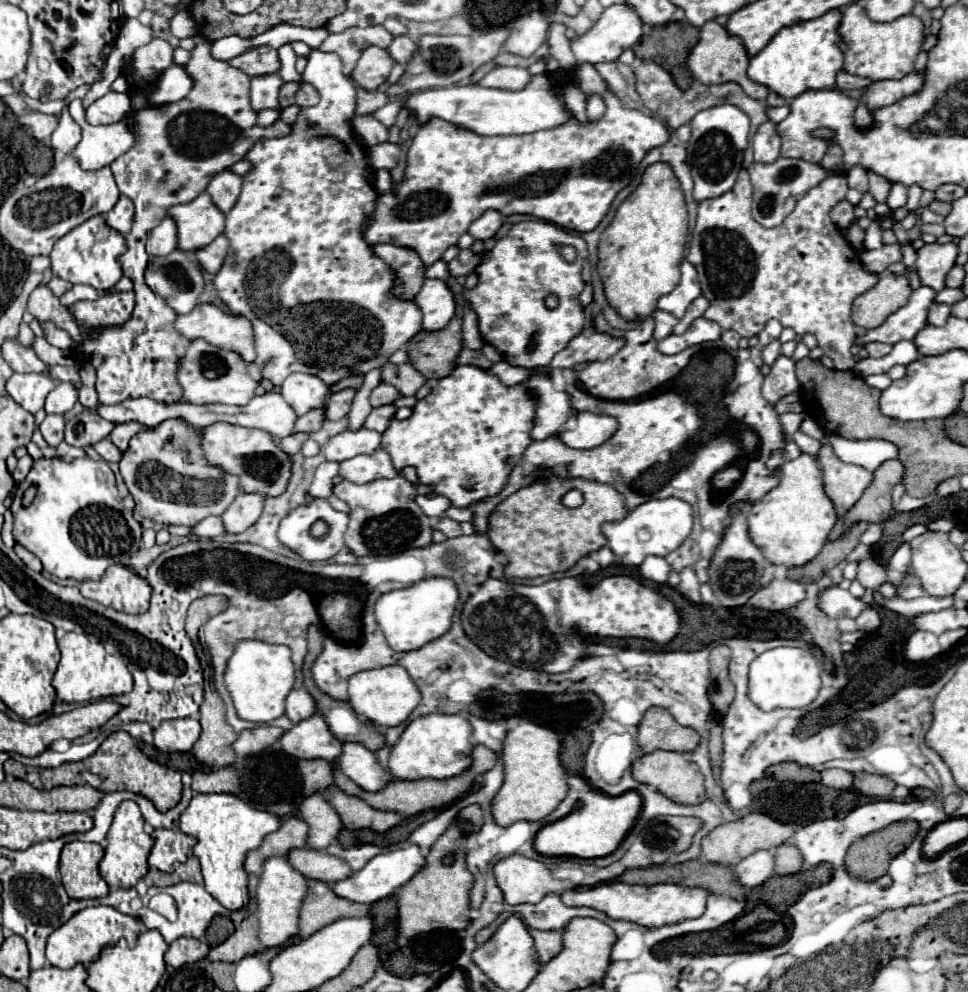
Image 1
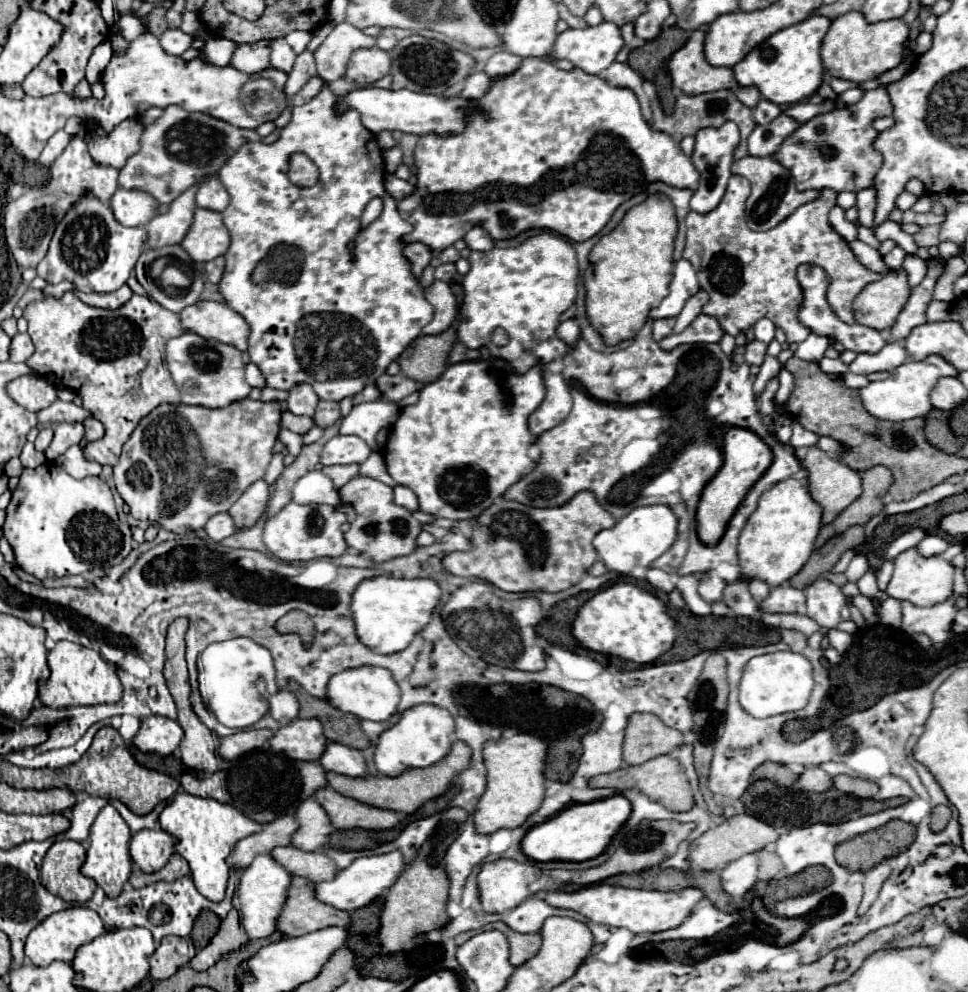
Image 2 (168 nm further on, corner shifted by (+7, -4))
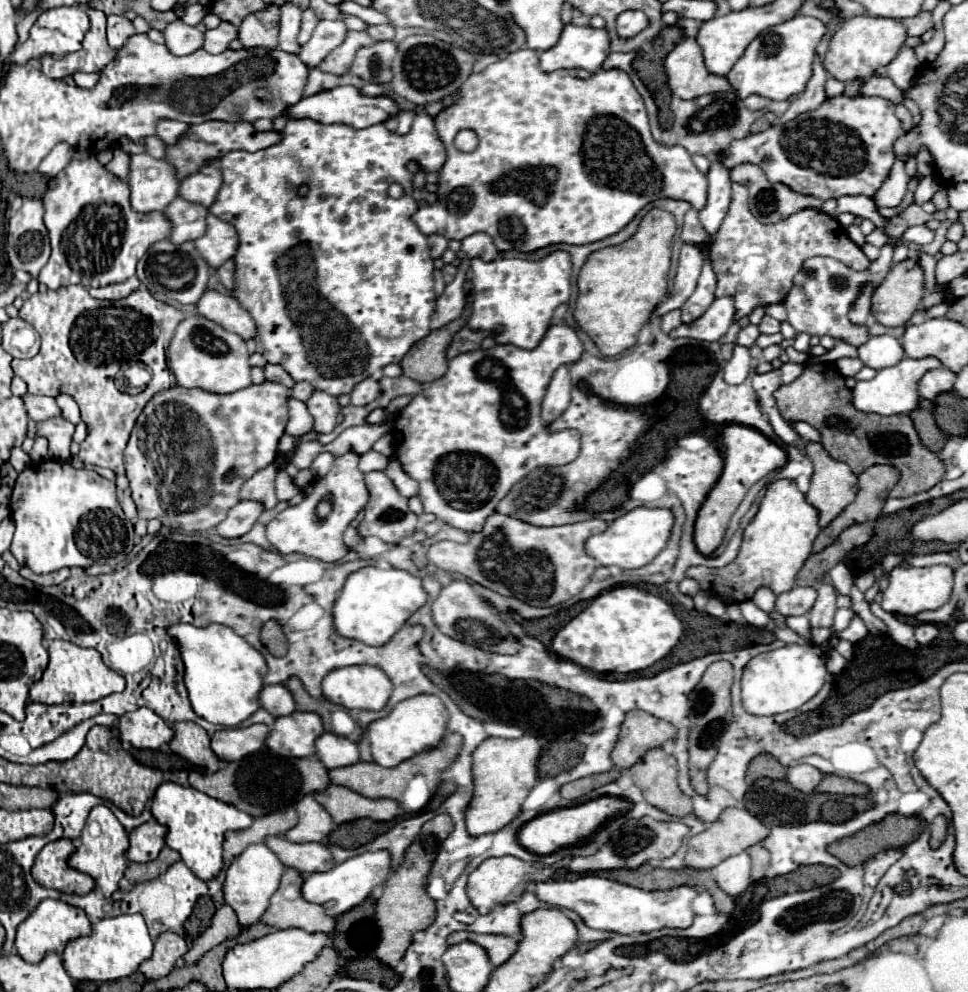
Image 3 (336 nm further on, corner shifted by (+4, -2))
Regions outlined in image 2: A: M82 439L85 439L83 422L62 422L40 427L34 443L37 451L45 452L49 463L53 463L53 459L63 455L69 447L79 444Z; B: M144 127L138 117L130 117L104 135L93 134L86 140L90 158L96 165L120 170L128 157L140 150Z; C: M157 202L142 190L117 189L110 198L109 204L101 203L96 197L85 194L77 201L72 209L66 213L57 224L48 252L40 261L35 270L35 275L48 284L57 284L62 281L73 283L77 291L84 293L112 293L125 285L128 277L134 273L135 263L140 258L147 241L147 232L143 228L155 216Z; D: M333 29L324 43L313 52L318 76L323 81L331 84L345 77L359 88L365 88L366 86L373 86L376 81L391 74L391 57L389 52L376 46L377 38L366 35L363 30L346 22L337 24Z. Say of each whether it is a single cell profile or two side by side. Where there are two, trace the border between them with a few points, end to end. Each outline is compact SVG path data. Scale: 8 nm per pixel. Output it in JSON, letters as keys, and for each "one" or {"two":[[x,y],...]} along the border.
{"A":{"two":[[53,425],[53,436],[45,452]]},"B":"one","C":{"two":[[109,204],[111,213],[121,224],[142,227]]},"D":{"two":[[375,46],[358,48],[349,57],[345,68],[345,76]]}}

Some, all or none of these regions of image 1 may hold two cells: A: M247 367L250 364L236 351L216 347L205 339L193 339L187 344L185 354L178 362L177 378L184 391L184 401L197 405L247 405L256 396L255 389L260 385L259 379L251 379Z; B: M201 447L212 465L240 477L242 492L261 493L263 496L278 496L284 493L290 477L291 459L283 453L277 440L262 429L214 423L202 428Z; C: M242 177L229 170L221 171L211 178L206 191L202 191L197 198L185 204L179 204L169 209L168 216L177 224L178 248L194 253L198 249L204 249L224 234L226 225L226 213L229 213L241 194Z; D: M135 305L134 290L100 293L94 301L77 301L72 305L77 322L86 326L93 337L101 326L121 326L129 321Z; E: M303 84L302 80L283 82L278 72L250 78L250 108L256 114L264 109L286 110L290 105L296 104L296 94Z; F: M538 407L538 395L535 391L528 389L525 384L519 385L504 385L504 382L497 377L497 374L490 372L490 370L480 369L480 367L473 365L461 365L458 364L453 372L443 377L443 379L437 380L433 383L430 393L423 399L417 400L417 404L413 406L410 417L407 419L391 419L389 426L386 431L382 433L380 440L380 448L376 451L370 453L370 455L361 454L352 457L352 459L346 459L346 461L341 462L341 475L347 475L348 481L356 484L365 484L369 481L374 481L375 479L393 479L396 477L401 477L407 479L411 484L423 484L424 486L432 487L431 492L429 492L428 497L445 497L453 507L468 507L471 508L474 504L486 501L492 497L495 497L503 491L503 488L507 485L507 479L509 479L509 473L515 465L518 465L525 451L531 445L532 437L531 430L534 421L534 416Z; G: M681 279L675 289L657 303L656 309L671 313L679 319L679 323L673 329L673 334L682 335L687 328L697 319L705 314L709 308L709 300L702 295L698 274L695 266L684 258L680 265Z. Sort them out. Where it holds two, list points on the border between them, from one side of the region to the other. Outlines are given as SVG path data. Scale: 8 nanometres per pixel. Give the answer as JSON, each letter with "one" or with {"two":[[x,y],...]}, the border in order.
{"A":"one","B":"one","C":{"two":[[205,192],[212,202],[225,214]]},"D":"one","E":{"two":[[284,82],[278,93],[280,109]]},"F":{"two":[[380,448],[387,453],[396,468],[411,467],[416,473],[419,483]]},"G":{"two":[[701,295],[697,296],[686,307],[684,314],[679,320]]}}

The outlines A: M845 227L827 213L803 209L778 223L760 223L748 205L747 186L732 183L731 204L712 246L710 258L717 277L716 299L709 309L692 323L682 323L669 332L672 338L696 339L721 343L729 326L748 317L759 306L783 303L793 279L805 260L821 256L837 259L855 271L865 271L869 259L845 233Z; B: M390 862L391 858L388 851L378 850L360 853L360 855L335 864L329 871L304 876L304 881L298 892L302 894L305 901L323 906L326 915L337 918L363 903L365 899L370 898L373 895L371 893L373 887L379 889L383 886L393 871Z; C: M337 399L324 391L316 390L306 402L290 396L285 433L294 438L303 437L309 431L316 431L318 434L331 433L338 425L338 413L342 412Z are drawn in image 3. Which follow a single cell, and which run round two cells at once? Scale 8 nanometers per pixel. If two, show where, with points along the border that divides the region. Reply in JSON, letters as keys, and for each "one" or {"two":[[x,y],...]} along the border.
{"A":{"two":[[716,298],[727,295],[733,299],[734,317],[737,320]]},"B":"one","C":{"two":[[306,402],[308,412],[313,419],[312,428],[314,430]]}}

